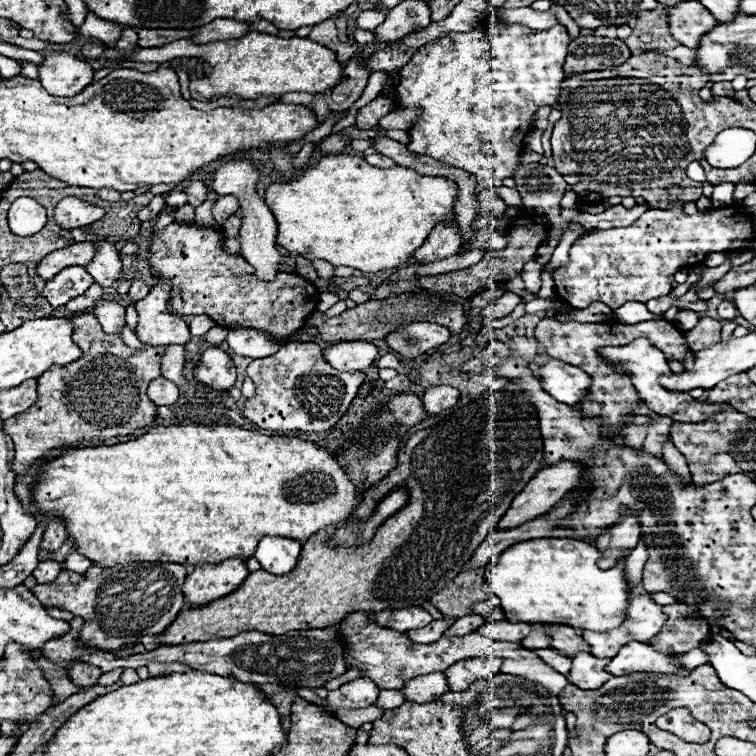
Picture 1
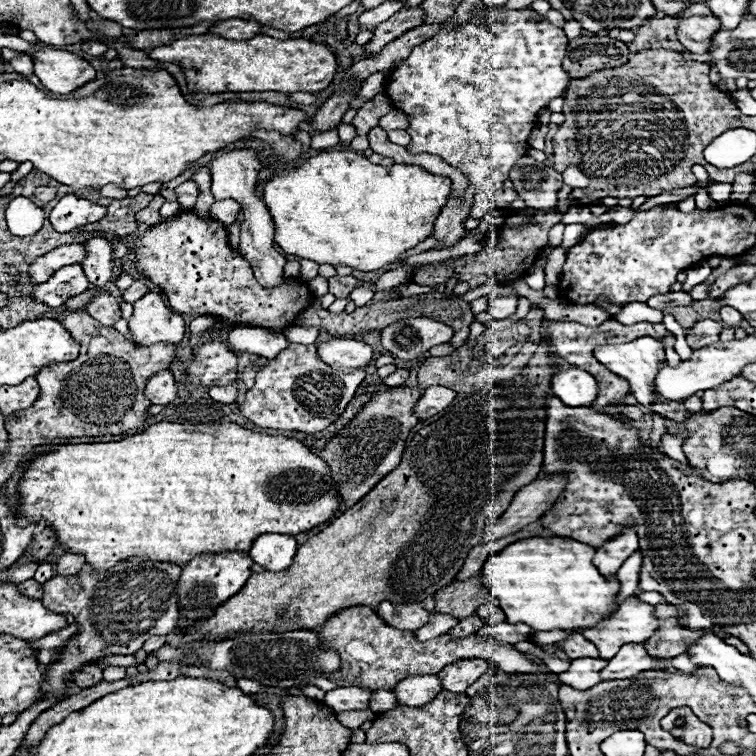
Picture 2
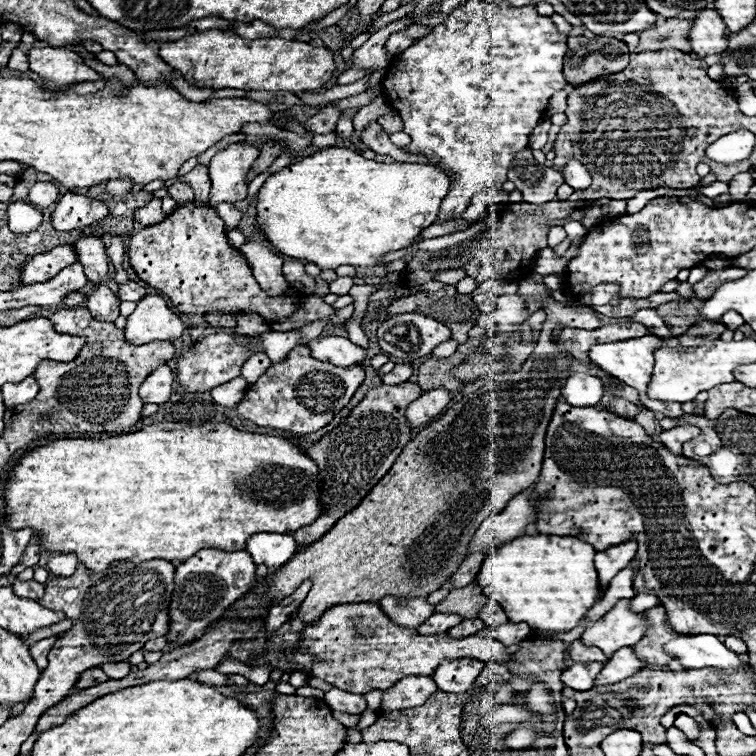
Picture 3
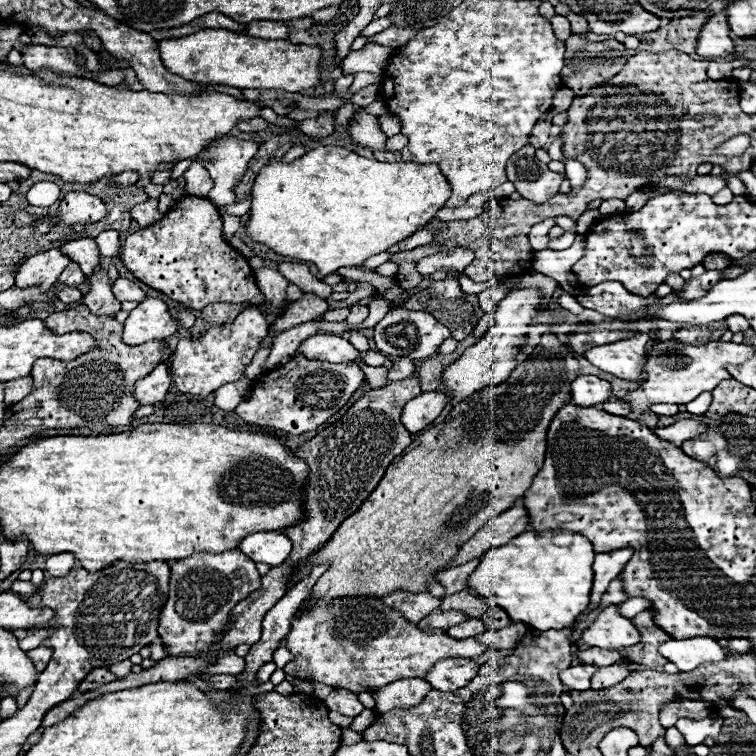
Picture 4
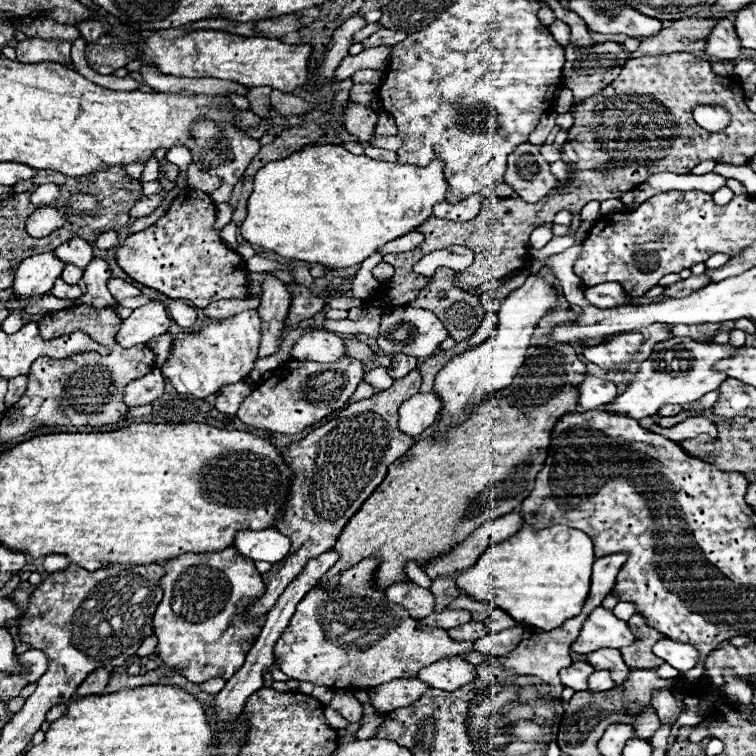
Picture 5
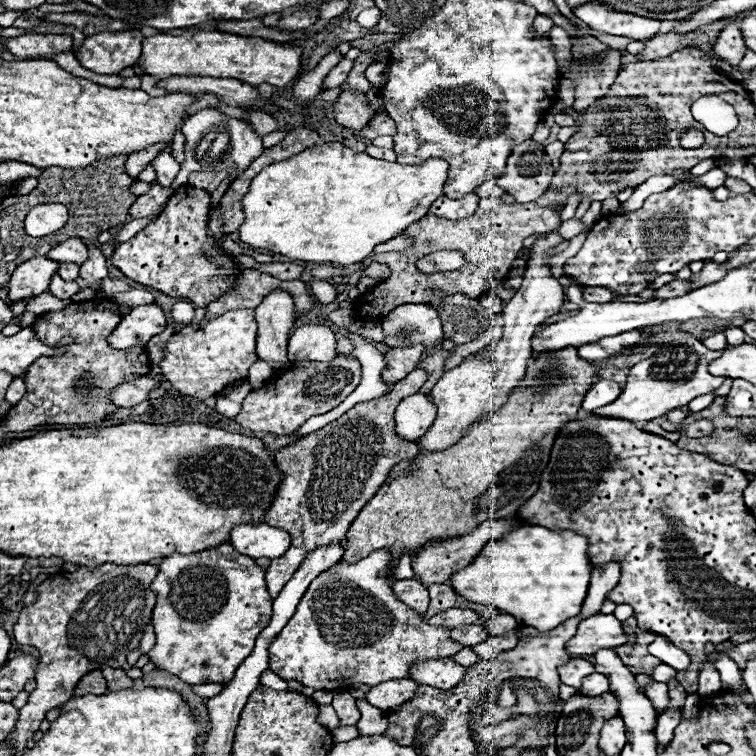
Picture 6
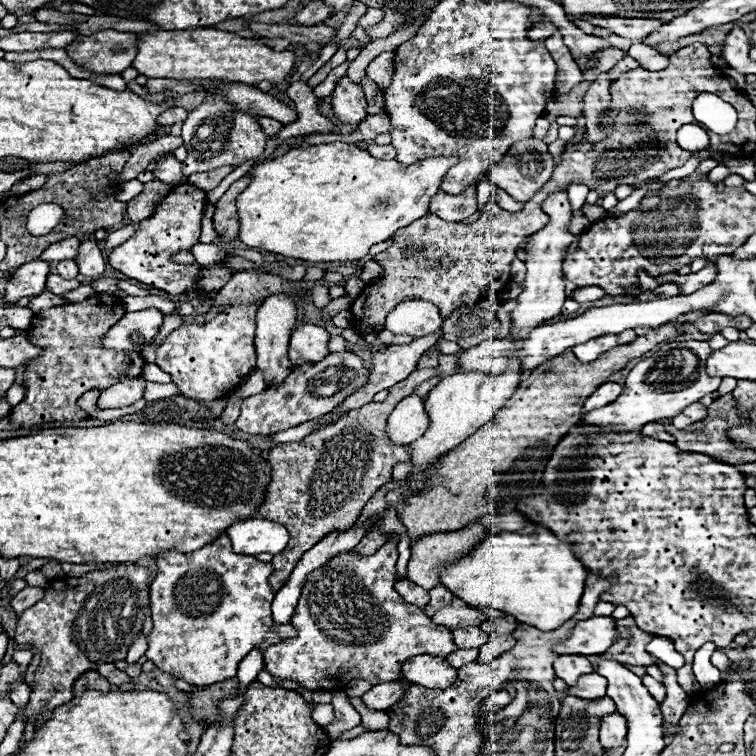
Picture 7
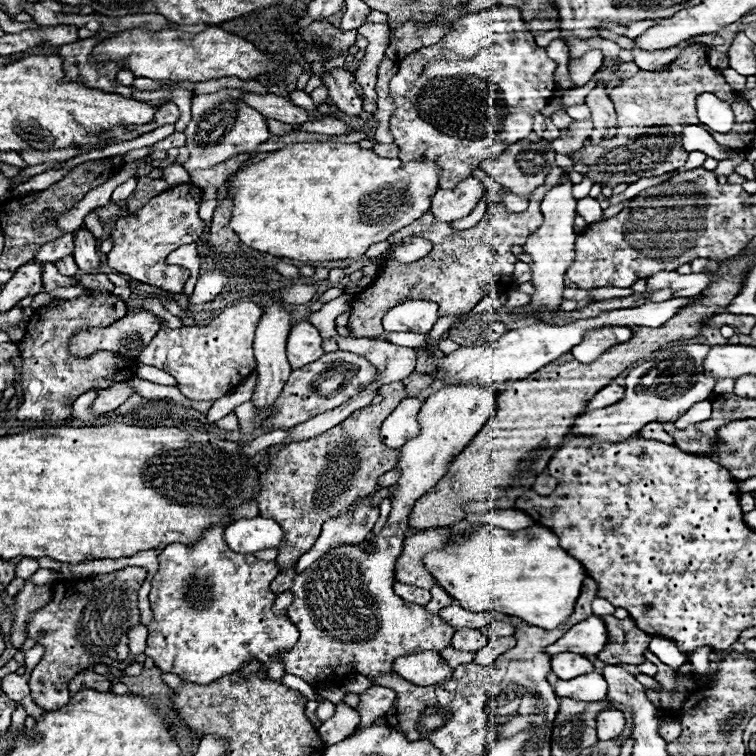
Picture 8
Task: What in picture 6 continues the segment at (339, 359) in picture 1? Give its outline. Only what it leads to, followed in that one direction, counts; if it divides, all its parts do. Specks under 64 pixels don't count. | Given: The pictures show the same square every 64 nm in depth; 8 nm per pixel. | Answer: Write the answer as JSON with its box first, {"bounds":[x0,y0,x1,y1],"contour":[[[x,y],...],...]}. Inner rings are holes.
{"bounds":[288,326,336,362],"contour":[[[300,326],[290,336],[288,354],[292,362],[328,362],[336,352],[336,336],[328,326]]]}

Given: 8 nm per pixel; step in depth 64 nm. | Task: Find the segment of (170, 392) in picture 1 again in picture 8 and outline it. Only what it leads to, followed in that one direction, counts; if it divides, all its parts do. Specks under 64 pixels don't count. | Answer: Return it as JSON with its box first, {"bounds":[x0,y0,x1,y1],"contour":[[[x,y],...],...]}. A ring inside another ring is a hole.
{"bounds":[92,382,136,412],"contour":[[[128,382],[114,384],[112,388],[106,388],[106,390],[98,392],[98,398],[94,400],[92,410],[96,410],[96,412],[112,412],[118,406],[122,406],[134,394],[136,394],[136,390]]]}

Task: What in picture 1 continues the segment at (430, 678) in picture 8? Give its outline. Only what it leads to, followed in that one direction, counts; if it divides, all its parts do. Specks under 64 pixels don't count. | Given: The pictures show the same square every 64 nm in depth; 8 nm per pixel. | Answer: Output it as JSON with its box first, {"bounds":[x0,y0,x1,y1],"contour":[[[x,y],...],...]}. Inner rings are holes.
{"bounds":[444,656,502,692],"contour":[[[482,656],[482,658],[472,658],[472,660],[460,660],[452,668],[444,670],[450,690],[462,692],[466,690],[472,682],[488,678],[492,674],[500,674],[502,660],[494,656]]]}

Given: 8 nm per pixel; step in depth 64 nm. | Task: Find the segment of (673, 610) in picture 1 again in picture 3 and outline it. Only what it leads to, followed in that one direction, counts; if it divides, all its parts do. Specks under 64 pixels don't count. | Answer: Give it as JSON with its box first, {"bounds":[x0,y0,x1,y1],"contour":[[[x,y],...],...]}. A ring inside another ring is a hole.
{"bounds":[634,606,682,666],"contour":[[[662,606],[650,608],[644,616],[652,624],[652,628],[634,646],[634,650],[642,660],[646,660],[646,664],[664,666],[664,664],[668,664],[672,660],[672,656],[668,652],[664,652],[664,644],[668,640],[676,640],[676,636],[682,636],[682,634],[674,632],[672,626],[666,622],[666,610]]]}

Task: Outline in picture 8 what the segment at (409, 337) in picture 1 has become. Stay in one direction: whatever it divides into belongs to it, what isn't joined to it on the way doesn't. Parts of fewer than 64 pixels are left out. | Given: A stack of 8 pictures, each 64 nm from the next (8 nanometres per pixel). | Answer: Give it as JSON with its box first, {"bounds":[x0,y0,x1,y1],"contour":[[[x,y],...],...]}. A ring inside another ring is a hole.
{"bounds":[384,300,438,334],"contour":[[[408,300],[384,316],[386,332],[428,334],[438,320],[438,304],[430,300]]]}

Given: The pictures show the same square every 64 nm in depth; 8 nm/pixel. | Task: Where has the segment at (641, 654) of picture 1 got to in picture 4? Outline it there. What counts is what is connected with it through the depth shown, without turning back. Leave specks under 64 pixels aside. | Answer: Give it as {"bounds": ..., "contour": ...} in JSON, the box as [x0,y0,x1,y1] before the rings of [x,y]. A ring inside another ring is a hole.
{"bounds":[592,654,640,690],"contour":[[[622,654],[616,664],[604,666],[604,668],[600,668],[600,670],[592,676],[592,688],[594,688],[594,690],[610,688],[612,684],[618,684],[620,680],[624,680],[624,676],[628,676],[628,672],[634,672],[636,668],[640,668],[640,666],[638,666],[638,664],[632,664],[632,662]]]}

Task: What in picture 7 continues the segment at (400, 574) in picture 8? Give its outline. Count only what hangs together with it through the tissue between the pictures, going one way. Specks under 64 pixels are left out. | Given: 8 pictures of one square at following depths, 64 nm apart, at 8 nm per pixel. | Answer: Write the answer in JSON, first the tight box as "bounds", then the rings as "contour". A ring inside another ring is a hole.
{"bounds":[408,524,488,590],"contour":[[[474,524],[474,526],[466,526],[464,530],[458,530],[458,532],[442,532],[442,534],[432,534],[432,536],[424,536],[424,538],[416,540],[412,544],[412,556],[408,562],[408,580],[420,584],[426,590],[438,586],[440,584],[438,568],[448,566],[448,564],[460,560],[462,556],[468,556],[482,542],[482,538],[486,534],[488,534],[488,526]]]}

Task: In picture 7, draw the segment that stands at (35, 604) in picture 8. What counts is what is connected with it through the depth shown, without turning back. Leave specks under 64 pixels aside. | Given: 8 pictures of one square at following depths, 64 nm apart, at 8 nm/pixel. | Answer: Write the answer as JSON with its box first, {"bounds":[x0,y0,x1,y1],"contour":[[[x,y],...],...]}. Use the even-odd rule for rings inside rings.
{"bounds":[12,586,44,616],"contour":[[[26,586],[24,590],[20,590],[14,600],[12,600],[12,608],[16,610],[16,614],[20,616],[26,608],[34,606],[38,600],[44,598],[44,588],[36,588],[36,586]]]}

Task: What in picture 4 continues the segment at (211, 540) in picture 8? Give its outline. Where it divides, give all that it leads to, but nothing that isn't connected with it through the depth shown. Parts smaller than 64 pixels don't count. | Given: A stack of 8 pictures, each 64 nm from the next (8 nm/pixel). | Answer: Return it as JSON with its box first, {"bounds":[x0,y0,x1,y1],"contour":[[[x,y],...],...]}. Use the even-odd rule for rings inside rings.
{"bounds":[160,549,260,675],"contour":[[[239,549],[212,554],[194,552],[170,566],[170,590],[164,610],[160,614],[160,638],[170,656],[204,652],[214,640],[216,632],[228,622],[230,610],[250,592],[260,588],[260,574],[252,560]],[[222,650],[218,654],[218,660],[216,664],[212,664],[208,670],[204,670],[202,674],[228,674],[228,675],[237,675],[242,673],[242,670],[245,669],[244,658],[236,656],[234,650]]]}

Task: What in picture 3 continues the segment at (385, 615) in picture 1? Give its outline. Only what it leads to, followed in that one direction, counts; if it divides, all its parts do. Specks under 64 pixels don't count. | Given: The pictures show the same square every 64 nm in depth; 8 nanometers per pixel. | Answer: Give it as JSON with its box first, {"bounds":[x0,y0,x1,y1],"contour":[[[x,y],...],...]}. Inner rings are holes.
{"bounds":[380,596,434,628],"contour":[[[386,596],[380,600],[380,608],[386,612],[388,618],[394,620],[394,624],[404,628],[418,628],[424,624],[428,616],[434,614],[434,606],[426,602],[426,598],[392,598]]]}

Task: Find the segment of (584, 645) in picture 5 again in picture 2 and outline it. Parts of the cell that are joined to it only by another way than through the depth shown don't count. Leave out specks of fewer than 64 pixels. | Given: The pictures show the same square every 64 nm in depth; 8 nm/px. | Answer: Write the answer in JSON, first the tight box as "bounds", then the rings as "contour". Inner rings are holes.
{"bounds":[582,596,660,660],"contour":[[[628,596],[606,624],[586,628],[582,634],[598,648],[600,658],[610,660],[616,656],[620,646],[628,642],[642,644],[648,640],[656,632],[658,624],[660,618],[656,618],[654,606],[640,602],[638,596]]]}

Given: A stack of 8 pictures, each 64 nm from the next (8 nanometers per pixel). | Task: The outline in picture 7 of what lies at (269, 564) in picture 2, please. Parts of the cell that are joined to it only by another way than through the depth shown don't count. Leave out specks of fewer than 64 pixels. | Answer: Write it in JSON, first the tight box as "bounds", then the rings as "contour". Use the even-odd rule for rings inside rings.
{"bounds":[226,518,290,556],"contour":[[[260,518],[232,524],[232,528],[228,528],[226,534],[232,540],[234,552],[246,556],[258,556],[262,552],[276,556],[288,546],[290,540],[288,530],[284,526]]]}

